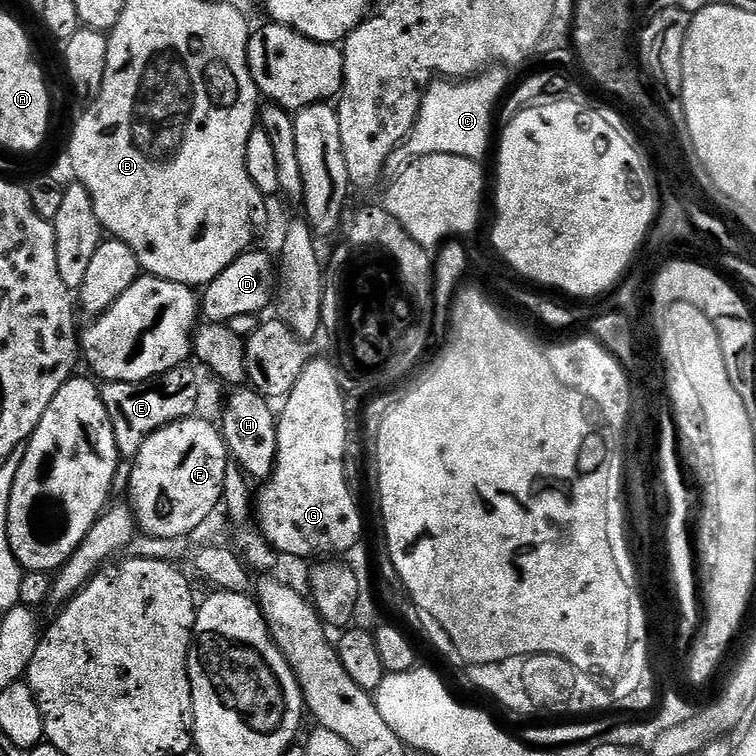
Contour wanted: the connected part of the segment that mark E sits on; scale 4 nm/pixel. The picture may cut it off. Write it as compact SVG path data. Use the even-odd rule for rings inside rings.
M181 366L152 380L137 384L108 382L100 388L100 397L110 414L110 426L114 426L114 442L121 457L135 458L142 442L150 438L162 426L197 415L200 404L200 380L189 366Z

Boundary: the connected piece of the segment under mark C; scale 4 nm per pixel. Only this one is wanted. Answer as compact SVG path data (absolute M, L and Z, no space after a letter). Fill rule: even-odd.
M485 70L459 82L440 78L424 88L420 116L410 137L416 154L452 154L471 160L484 158L488 152L488 139L492 136L492 111L495 108L497 111L505 95L503 74L492 71Z

